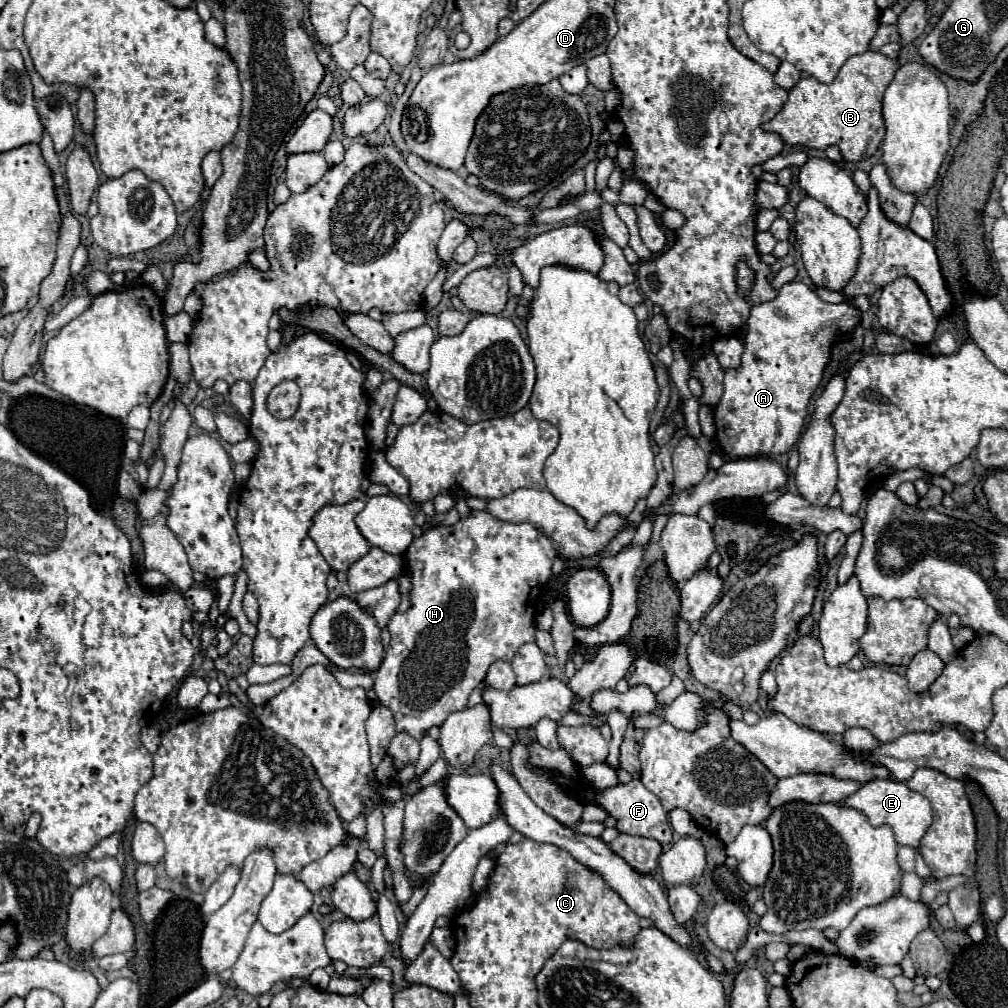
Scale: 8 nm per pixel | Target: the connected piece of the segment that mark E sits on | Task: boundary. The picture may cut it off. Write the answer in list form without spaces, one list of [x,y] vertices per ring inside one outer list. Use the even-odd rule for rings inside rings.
[[[872,780],[872,782],[866,782],[854,794],[844,798],[842,806],[854,808],[854,810],[866,814],[868,822],[872,826],[876,826],[876,828],[888,824],[894,830],[896,842],[904,844],[904,846],[910,846],[910,848],[918,846],[918,842],[924,836],[928,824],[932,824],[932,808],[930,808],[928,800],[924,800],[924,796],[920,796],[918,792],[908,790],[908,786],[904,782],[896,782],[896,780]]]

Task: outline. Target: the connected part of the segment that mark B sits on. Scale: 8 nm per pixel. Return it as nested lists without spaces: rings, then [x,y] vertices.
[[[868,50],[848,58],[830,84],[822,84],[816,78],[802,78],[788,92],[784,108],[762,124],[762,130],[776,132],[788,146],[808,146],[816,150],[838,146],[844,162],[866,160],[878,150],[884,138],[882,94],[892,82],[896,68],[896,60],[890,60],[876,50]]]

